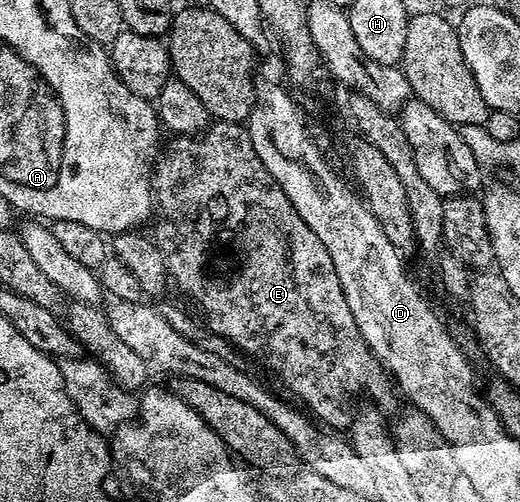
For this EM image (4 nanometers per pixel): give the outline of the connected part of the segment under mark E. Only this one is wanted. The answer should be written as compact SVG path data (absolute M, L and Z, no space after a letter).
M216 120L203 134L176 136L171 140L173 142L168 147L166 147L167 145L163 147L154 167L154 202L158 207L158 214L164 217L156 226L154 241L164 254L174 286L177 286L201 310L199 313L202 315L204 325L214 332L218 332L218 336L222 336L240 347L245 355L253 354L254 357L261 358L280 377L281 384L293 394L291 397L293 399L301 398L304 401L303 409L313 419L323 423L325 427L340 428L336 426L342 425L344 421L345 425L349 421L348 401L351 400L352 394L369 394L372 398L380 398L383 394L394 390L394 382L388 370L379 362L358 330L354 313L347 304L346 293L343 292L342 284L339 283L338 273L335 272L334 262L330 258L326 246L310 230L305 220L295 210L294 204L290 202L285 192L275 182L274 177L266 170L266 165L262 164L262 160L258 158L258 153L254 150L247 129L238 122Z

